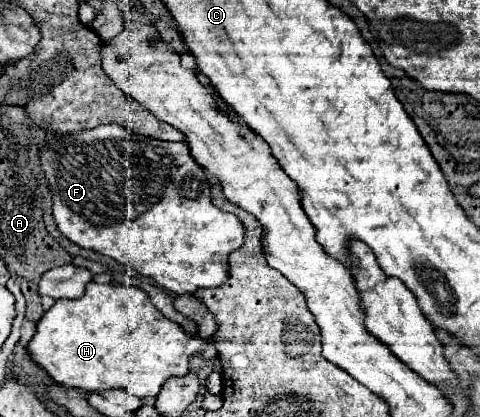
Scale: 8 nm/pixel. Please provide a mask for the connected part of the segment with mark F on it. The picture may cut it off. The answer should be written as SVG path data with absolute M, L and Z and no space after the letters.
M99 125L75 135L53 137L41 151L41 167L55 195L53 217L57 229L69 241L113 257L177 295L195 293L201 287L219 287L227 281L227 261L243 245L245 227L233 213L225 213L211 203L211 183L201 165L193 161L189 145L149 139L129 133L121 125Z

